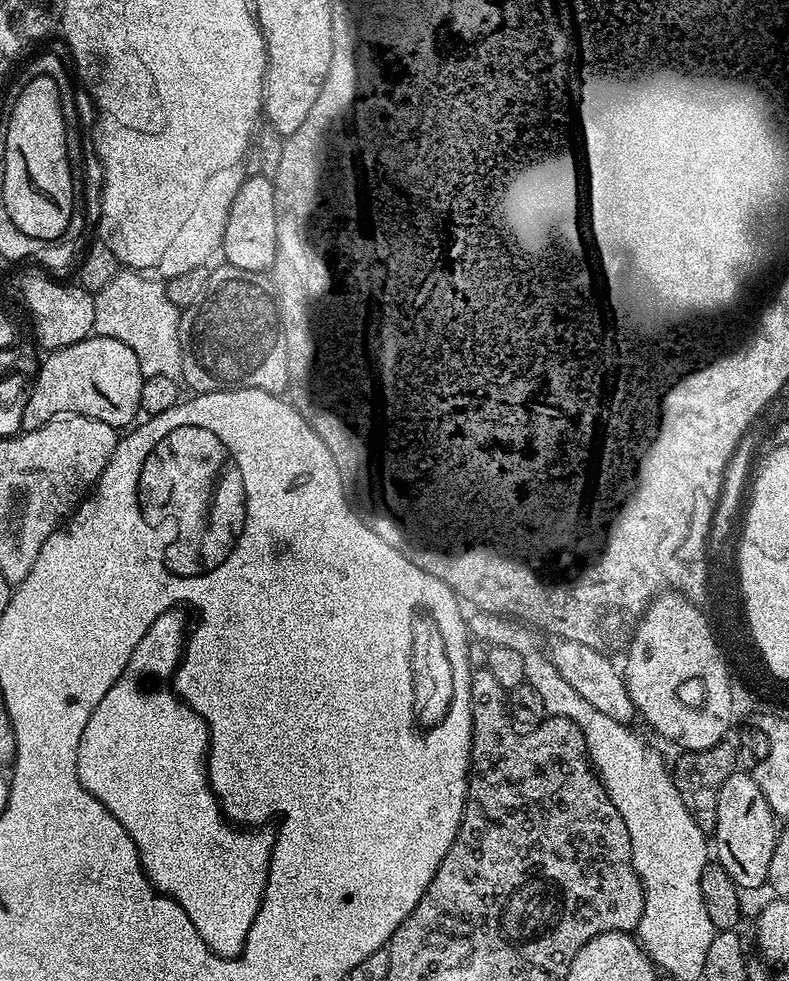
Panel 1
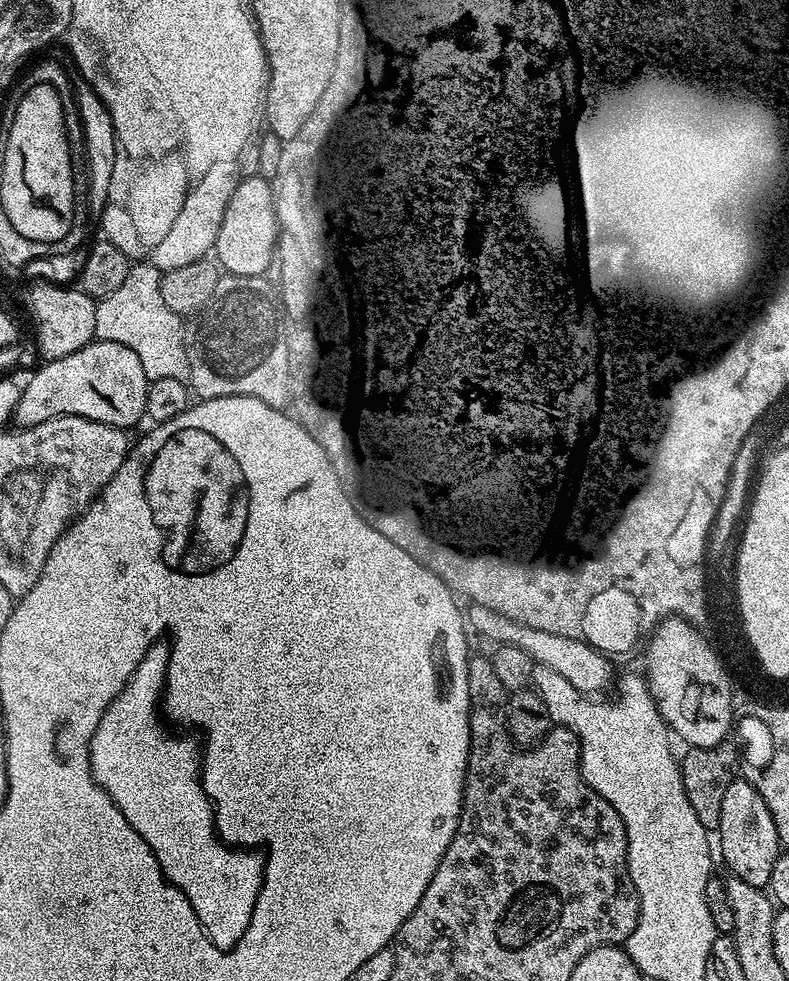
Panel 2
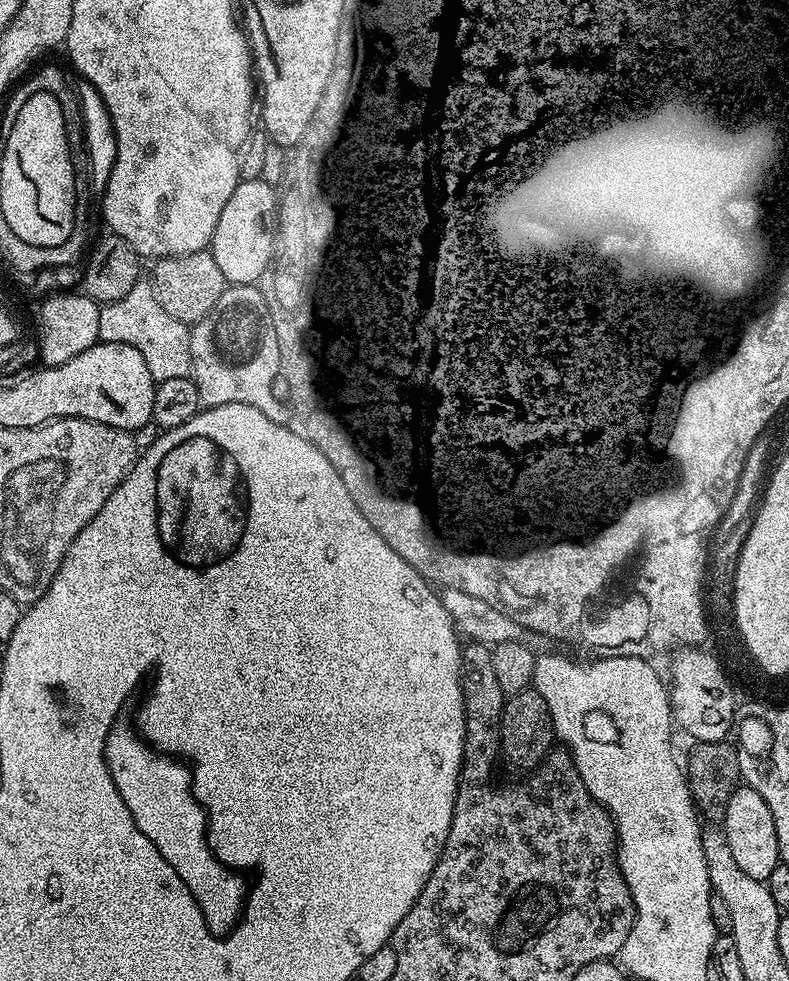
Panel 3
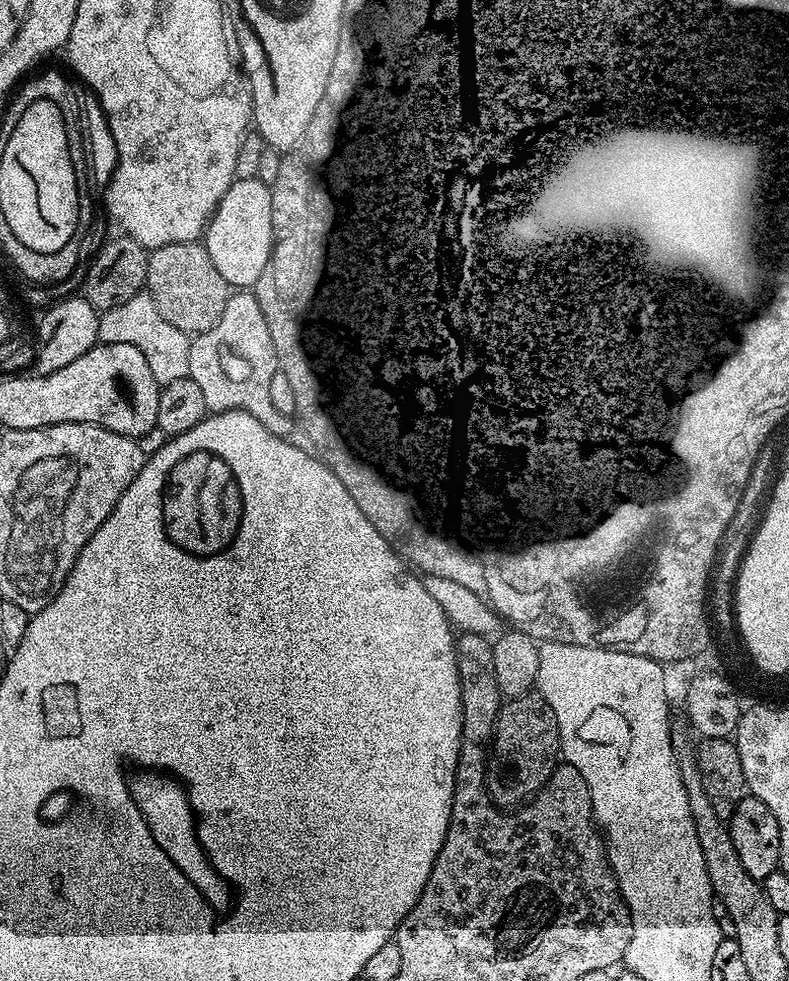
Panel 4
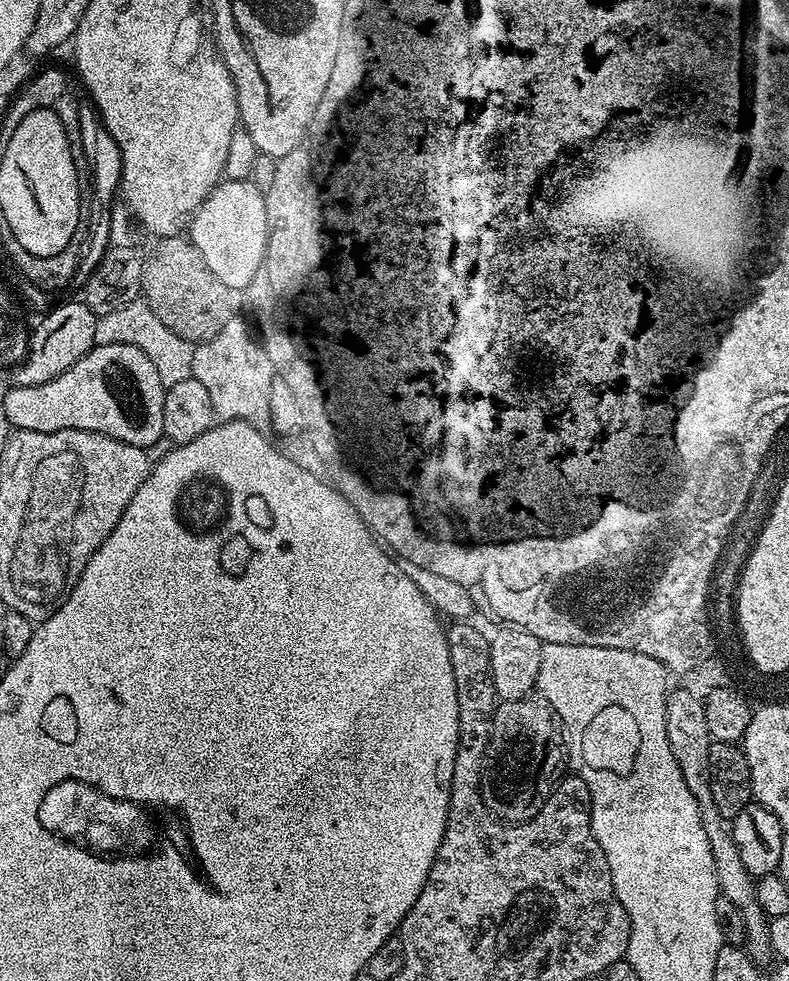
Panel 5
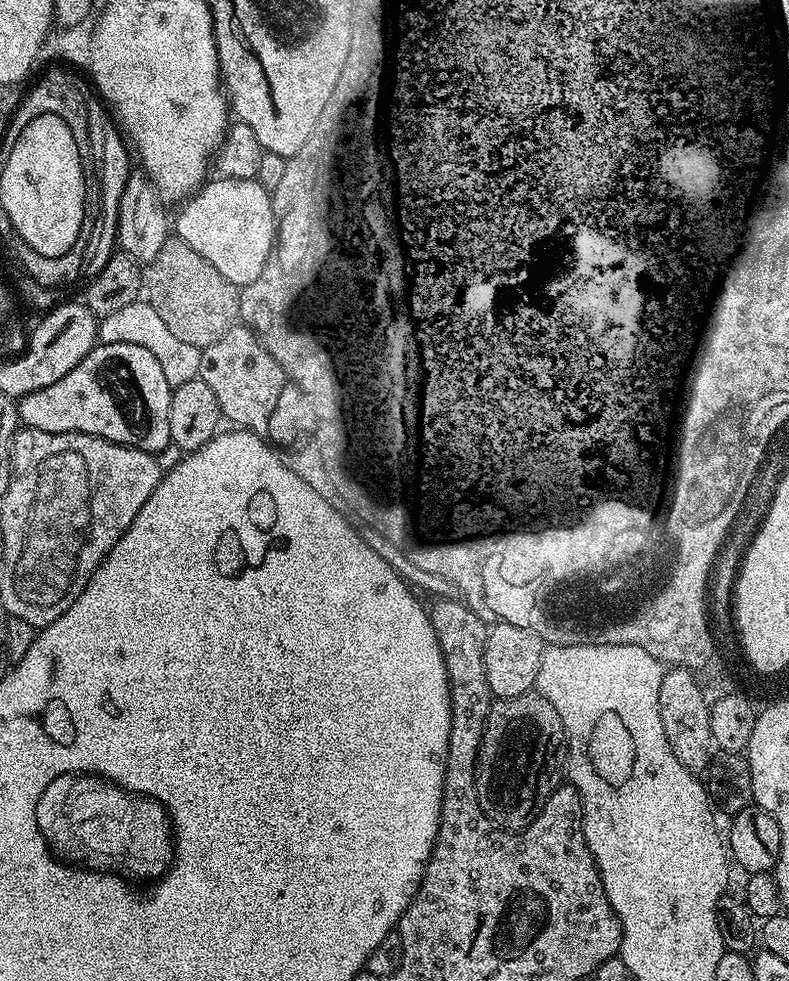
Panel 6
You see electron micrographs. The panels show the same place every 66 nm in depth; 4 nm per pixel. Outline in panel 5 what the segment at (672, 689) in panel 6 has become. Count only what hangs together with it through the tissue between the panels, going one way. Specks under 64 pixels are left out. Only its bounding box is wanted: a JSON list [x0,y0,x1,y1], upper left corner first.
[664,688,771,964]

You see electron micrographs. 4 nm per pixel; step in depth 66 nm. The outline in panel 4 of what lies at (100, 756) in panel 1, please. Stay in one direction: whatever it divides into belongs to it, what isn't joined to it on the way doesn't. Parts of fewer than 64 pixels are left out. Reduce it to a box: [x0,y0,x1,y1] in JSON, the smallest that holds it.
[130,770,230,910]

